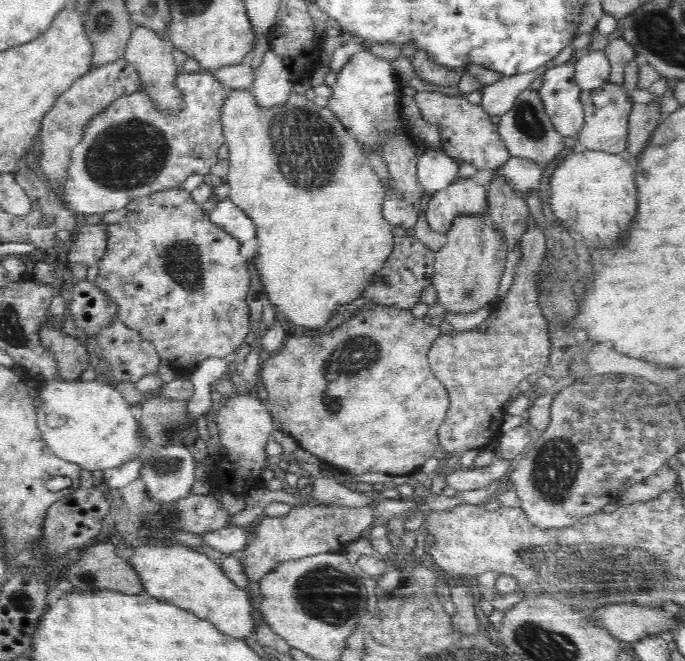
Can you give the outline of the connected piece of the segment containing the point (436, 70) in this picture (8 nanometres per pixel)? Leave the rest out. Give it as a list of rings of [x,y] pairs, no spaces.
[[[420,50],[411,57],[411,63],[420,80],[440,86],[456,86],[464,73],[460,69],[444,68],[432,60],[432,57],[428,57],[428,53]]]

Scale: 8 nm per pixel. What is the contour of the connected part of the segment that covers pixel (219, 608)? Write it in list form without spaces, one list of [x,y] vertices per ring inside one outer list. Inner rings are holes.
[[[180,545],[142,546],[135,548],[127,560],[135,567],[144,592],[150,596],[188,610],[198,618],[211,622],[220,632],[231,635],[232,638],[244,639],[244,636],[252,634],[254,616],[250,596],[221,571],[218,561]]]

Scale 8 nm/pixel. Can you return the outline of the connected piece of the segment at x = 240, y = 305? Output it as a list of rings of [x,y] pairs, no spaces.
[[[182,188],[167,189],[150,194],[148,197],[141,197],[136,201],[137,208],[129,211],[127,216],[122,218],[118,224],[112,224],[107,228],[108,242],[104,256],[99,260],[98,275],[96,282],[100,282],[100,286],[104,286],[104,290],[108,290],[108,294],[112,294],[112,298],[116,298],[116,306],[120,306],[120,310],[116,312],[116,317],[127,328],[136,330],[141,334],[144,340],[150,341],[156,349],[161,359],[168,360],[169,364],[176,368],[190,368],[201,363],[207,358],[230,358],[243,342],[254,323],[251,319],[250,310],[246,303],[246,294],[250,290],[250,274],[248,273],[248,260],[240,254],[241,243],[233,238],[233,236],[224,231],[222,227],[214,225],[210,221],[209,214],[203,210],[201,204],[197,204],[191,196],[190,192]]]

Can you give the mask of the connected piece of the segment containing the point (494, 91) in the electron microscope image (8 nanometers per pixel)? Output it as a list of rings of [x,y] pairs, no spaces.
[[[570,45],[564,48],[556,58],[552,58],[550,62],[546,62],[544,66],[540,66],[538,70],[525,72],[524,74],[515,74],[514,76],[504,75],[499,81],[484,86],[482,88],[481,107],[490,116],[506,114],[516,102],[518,95],[523,90],[530,88],[530,84],[536,78],[540,78],[547,69],[555,65],[568,63],[573,50],[573,47]]]

